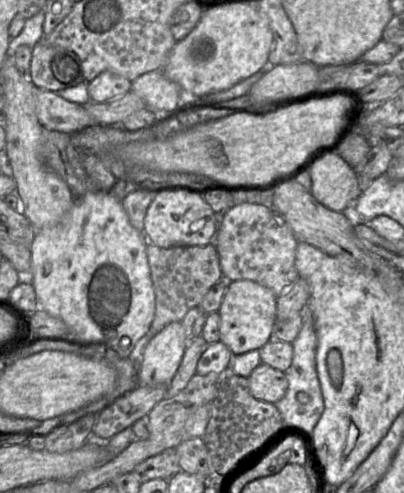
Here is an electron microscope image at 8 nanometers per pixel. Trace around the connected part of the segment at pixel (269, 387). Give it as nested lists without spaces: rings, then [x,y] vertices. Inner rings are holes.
[[[263,363],[252,371],[248,380],[252,396],[264,402],[275,404],[288,389],[286,373]]]

